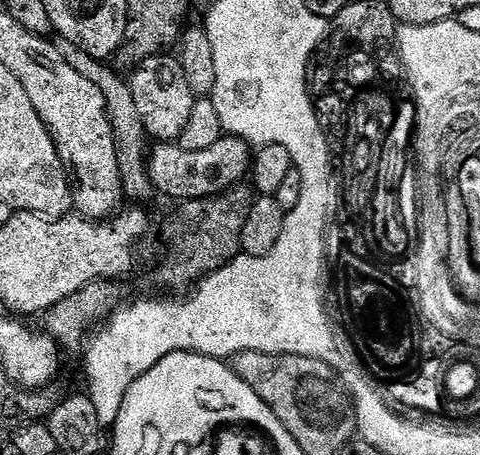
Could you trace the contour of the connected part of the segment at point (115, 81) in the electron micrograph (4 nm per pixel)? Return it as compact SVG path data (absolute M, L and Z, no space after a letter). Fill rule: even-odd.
M57 37L55 44L59 55L63 55L63 59L67 59L67 63L71 63L71 67L75 67L75 71L79 71L79 75L83 75L83 79L95 83L95 87L99 87L99 92L103 95L109 122L113 125L113 138L117 144L117 162L119 163L122 194L128 200L130 197L133 200L130 202L133 203L145 203L141 201L151 200L152 197L155 197L155 190L149 174L147 145L145 149L147 134L143 127L143 119L139 119L139 111L135 108L135 95L131 95L128 80L112 64L87 55L87 51L75 47L75 43L71 43L67 39Z

